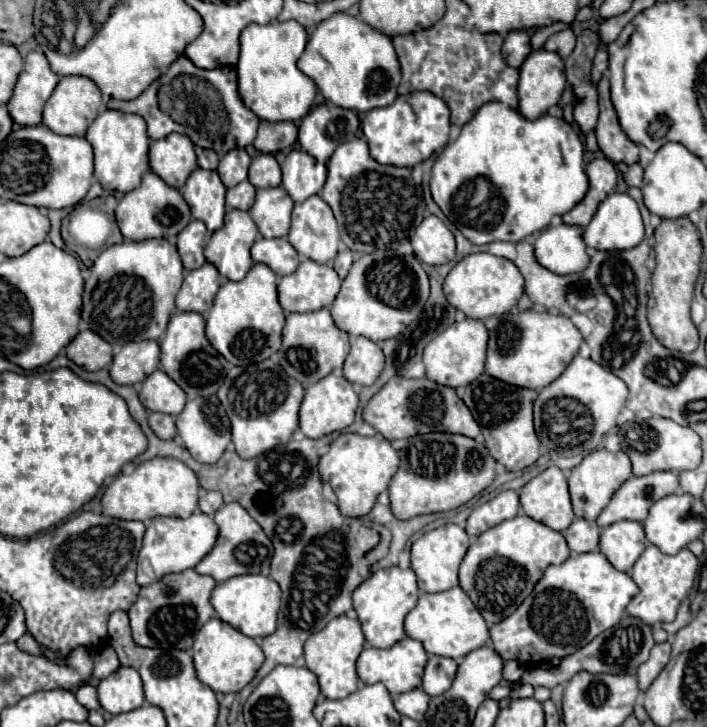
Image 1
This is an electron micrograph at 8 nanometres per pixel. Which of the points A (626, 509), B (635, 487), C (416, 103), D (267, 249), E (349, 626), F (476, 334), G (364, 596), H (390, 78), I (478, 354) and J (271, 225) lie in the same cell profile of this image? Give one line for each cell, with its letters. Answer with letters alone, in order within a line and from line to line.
A B
C
D
E
F I
G
H
J

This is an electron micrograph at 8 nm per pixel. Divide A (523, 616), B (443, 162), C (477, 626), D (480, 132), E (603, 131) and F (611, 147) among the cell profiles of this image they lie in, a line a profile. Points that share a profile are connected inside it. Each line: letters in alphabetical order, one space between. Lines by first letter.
A
B D
C
E F

